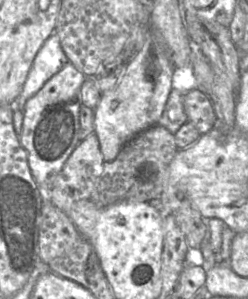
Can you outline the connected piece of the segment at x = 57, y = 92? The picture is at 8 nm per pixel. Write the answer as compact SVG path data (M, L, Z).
M68 61L24 105L19 140L27 152L30 171L43 198L50 198L54 178L79 143L80 87L85 78Z

